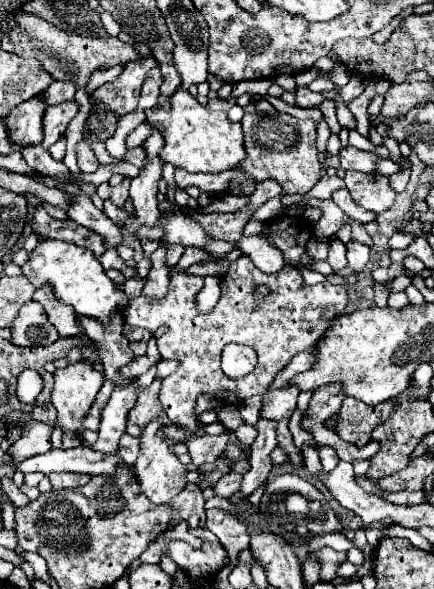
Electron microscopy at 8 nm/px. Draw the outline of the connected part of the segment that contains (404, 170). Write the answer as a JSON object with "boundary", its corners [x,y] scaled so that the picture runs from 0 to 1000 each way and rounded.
{"boundary":[[[924,265],[924,275],[919,275],[924,289],[896,302],[896,312],[901,312],[901,319],[906,319],[910,326],[929,326],[933,316],[938,316],[942,292],[947,292],[947,285],[938,285],[938,278],[947,278],[947,275],[942,275],[933,265]]]}

